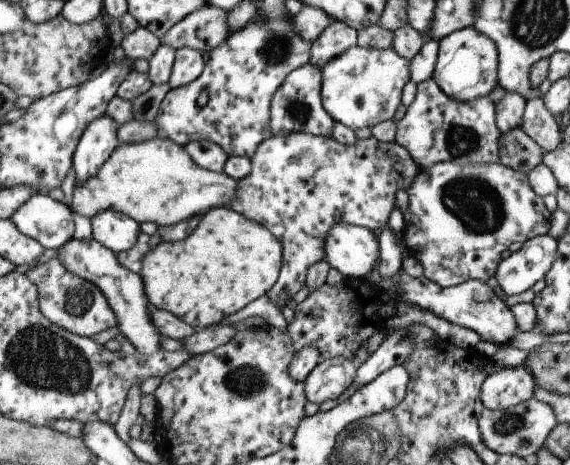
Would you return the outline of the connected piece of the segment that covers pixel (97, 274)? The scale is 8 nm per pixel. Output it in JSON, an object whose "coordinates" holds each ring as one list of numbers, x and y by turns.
{"coordinates":[[92,237,77,240,71,238,56,250,59,263,73,275,95,284,104,295,107,305,116,317,116,327,120,333,130,341,131,345,140,352,155,354,160,349,160,337,150,320,150,311,147,309,147,299,139,274,123,267,110,249,103,247]]}

